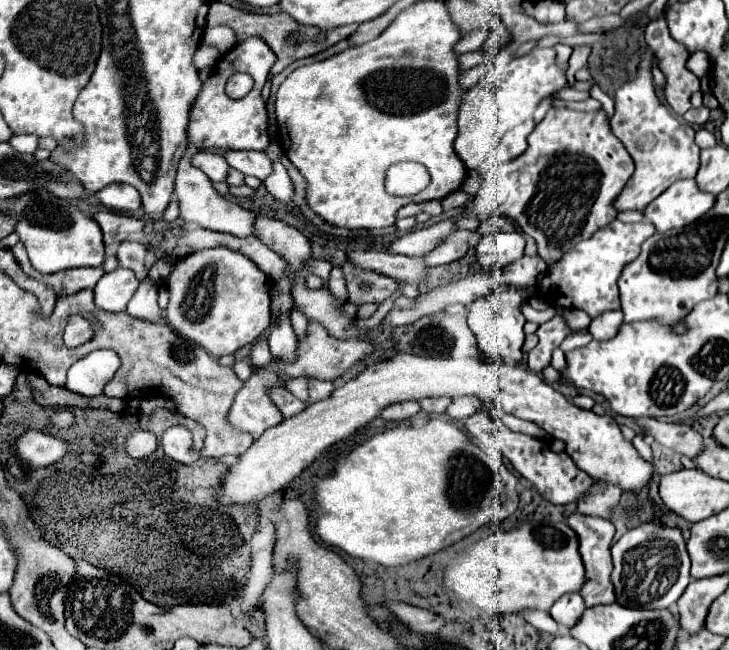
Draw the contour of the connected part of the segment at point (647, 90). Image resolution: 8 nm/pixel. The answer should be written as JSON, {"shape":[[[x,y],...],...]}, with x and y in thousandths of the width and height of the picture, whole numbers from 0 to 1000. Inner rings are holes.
{"shape":[[[893,75],[879,82],[871,118],[855,128],[844,143],[844,177],[838,183],[838,198],[871,248],[871,266],[849,300],[852,312],[844,312],[846,325],[882,325],[890,309],[904,303],[918,285],[931,275],[953,272],[959,260],[959,226],[951,217],[953,198],[934,189],[926,174],[918,174],[915,158],[904,155],[893,112],[893,88]]]}

